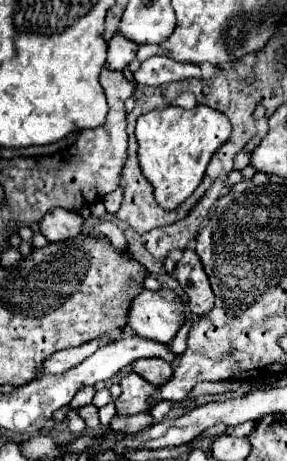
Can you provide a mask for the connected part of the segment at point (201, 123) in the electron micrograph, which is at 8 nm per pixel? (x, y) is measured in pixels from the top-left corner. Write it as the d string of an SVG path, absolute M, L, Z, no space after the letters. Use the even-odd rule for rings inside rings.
M169 105L165 109L153 109L137 119L135 137L139 141L139 165L163 209L179 207L197 189L211 155L229 139L229 131L229 119L207 105L197 105L193 109Z

